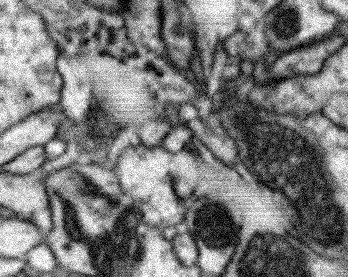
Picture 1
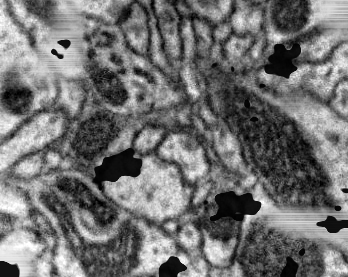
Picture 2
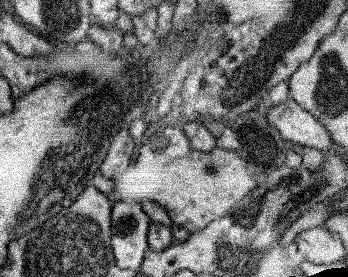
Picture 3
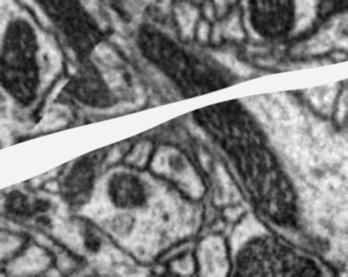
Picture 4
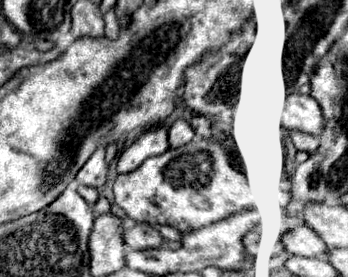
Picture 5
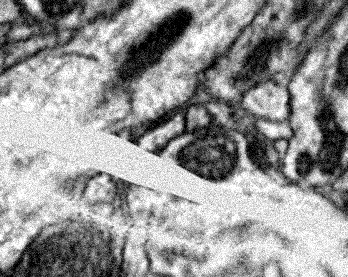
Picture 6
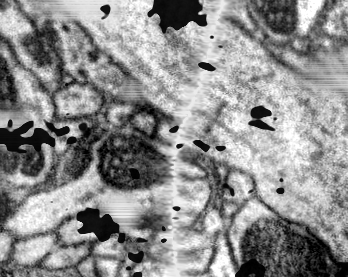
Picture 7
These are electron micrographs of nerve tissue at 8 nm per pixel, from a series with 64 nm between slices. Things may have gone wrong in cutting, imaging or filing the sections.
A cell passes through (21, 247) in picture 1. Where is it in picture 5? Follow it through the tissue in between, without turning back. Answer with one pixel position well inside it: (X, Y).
(301, 241)

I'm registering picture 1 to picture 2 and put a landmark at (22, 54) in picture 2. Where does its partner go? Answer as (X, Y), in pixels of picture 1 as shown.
(27, 45)

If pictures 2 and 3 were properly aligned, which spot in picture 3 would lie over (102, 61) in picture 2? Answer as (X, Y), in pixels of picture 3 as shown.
(245, 61)

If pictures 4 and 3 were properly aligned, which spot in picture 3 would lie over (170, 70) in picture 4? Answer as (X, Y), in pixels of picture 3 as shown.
(164, 66)

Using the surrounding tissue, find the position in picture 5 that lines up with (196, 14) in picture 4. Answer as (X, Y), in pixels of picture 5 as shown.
(116, 15)

